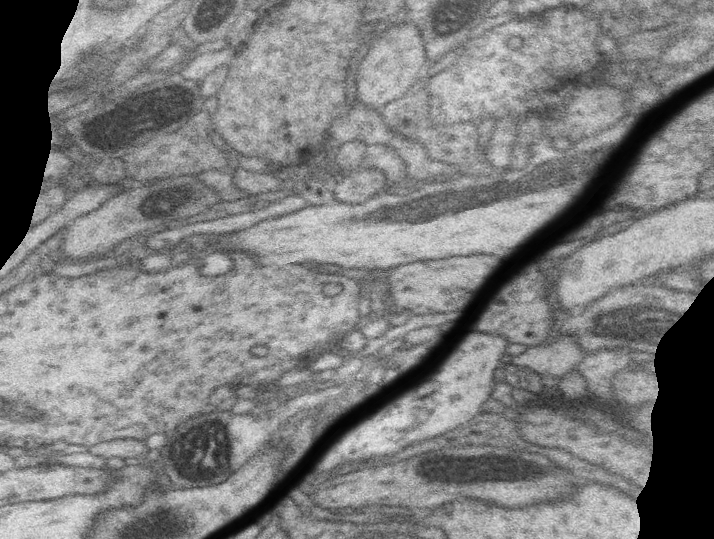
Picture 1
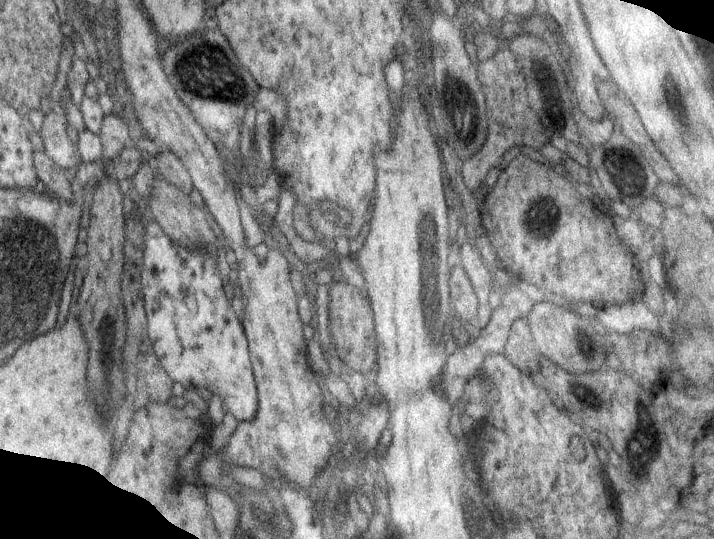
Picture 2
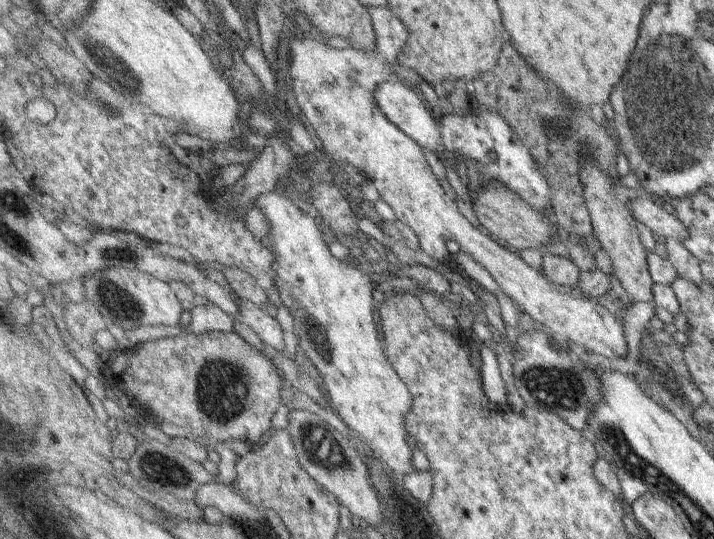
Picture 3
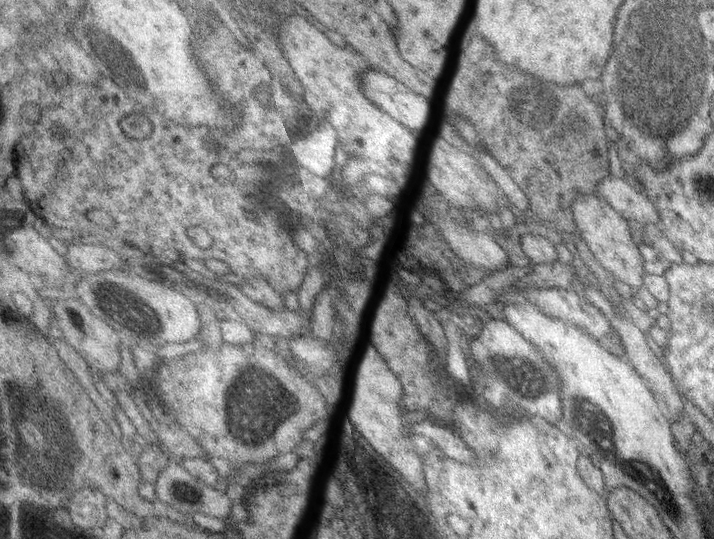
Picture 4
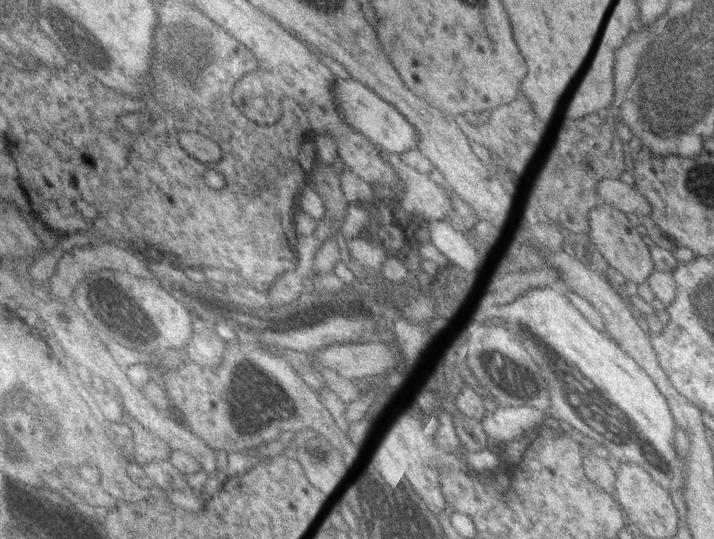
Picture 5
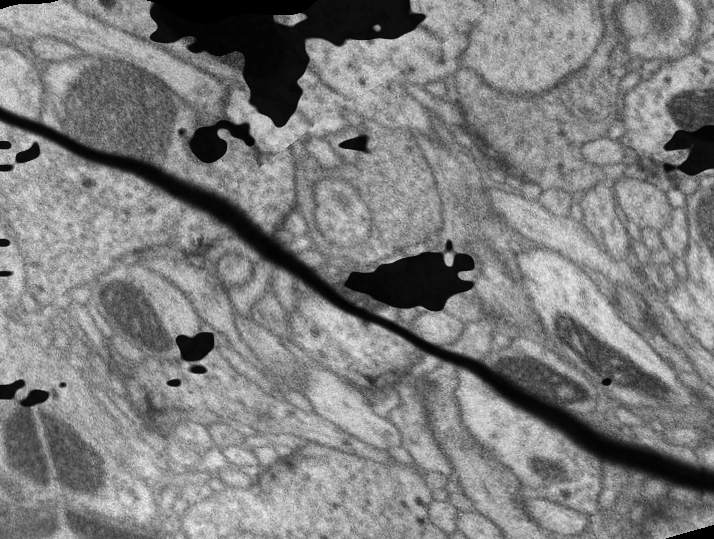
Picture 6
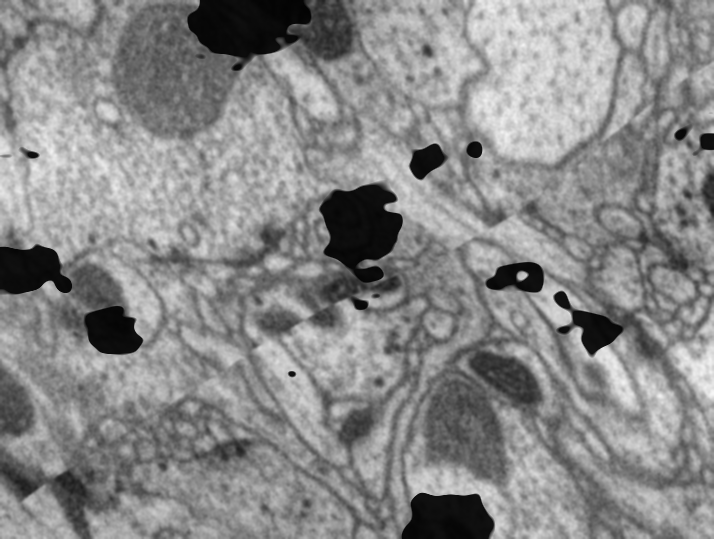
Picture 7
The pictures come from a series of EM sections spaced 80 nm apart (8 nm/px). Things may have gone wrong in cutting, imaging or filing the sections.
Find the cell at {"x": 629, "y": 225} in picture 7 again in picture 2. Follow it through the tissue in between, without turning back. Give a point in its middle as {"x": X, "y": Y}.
{"x": 58, "y": 185}

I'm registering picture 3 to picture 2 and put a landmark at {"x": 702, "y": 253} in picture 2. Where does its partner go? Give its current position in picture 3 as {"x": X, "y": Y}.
{"x": 53, "y": 433}

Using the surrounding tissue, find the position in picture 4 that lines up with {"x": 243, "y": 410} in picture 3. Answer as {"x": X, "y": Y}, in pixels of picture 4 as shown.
{"x": 267, "y": 432}

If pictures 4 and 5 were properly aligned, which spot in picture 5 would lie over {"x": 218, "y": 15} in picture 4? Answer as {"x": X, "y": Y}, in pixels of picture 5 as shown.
{"x": 201, "y": 14}

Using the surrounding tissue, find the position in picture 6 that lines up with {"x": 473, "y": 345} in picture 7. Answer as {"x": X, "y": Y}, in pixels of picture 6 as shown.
{"x": 479, "y": 350}

